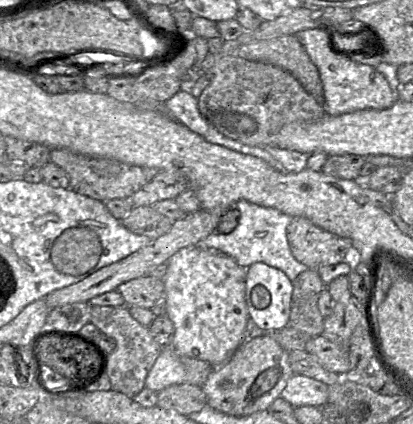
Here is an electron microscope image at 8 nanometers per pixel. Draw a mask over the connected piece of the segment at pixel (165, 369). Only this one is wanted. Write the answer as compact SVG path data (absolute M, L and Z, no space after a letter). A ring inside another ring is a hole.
M162 347L159 356L148 372L145 388L159 392L169 386L185 382L186 372L180 355L172 347Z

